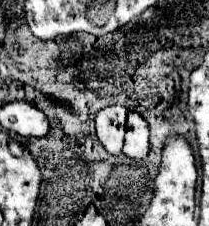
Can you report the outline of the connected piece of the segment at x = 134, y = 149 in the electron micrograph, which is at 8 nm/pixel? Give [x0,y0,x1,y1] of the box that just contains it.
[123,110,149,160]

